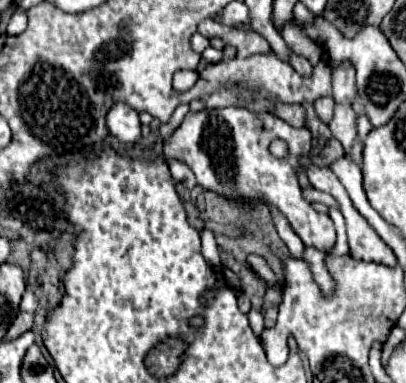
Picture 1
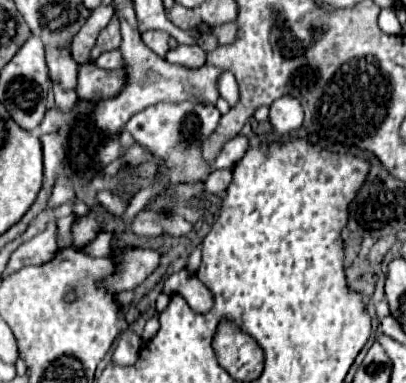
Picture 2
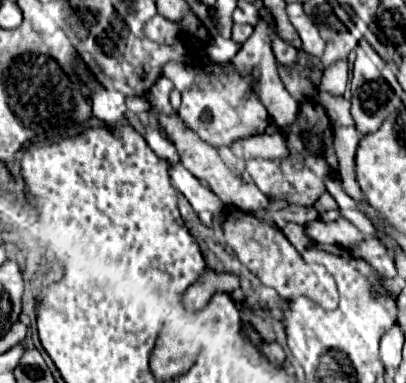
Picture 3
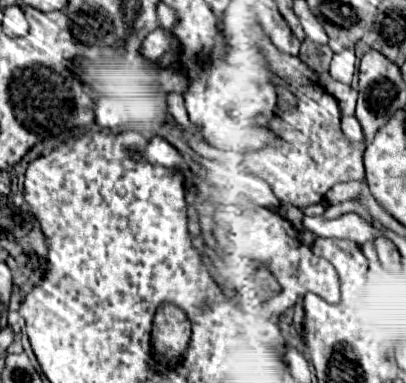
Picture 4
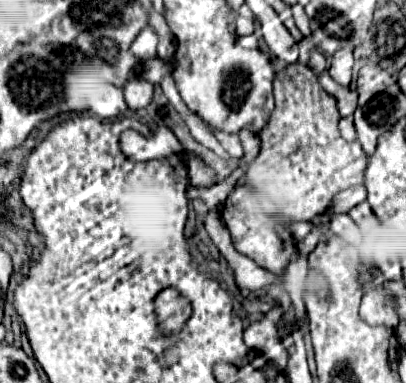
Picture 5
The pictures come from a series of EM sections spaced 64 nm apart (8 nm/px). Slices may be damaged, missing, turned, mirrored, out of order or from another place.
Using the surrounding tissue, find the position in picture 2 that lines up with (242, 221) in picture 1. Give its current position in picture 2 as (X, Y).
(163, 221)

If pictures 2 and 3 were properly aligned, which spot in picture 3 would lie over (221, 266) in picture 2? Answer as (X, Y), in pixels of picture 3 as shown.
(177, 263)

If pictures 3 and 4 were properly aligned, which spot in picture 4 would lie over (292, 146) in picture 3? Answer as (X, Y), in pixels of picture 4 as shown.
(299, 142)

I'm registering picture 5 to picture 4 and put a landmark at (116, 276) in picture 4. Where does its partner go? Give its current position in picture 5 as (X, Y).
(116, 268)

